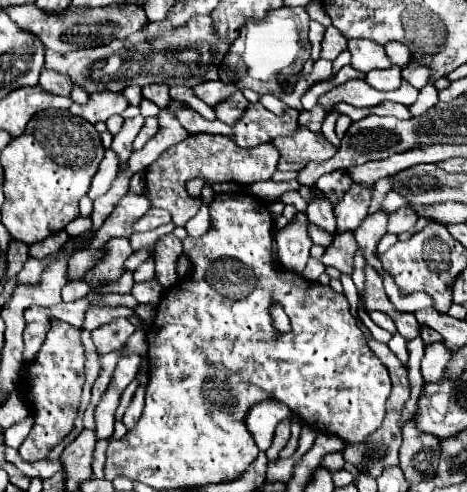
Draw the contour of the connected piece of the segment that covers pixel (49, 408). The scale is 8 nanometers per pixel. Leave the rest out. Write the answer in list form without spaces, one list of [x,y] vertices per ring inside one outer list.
[[[52,321],[52,327],[42,349],[38,351],[34,363],[30,363],[24,373],[24,387],[32,405],[34,427],[18,449],[22,459],[26,461],[46,459],[52,447],[58,445],[72,431],[74,419],[78,415],[82,385],[84,385],[84,349],[80,343],[80,329],[64,321]]]

